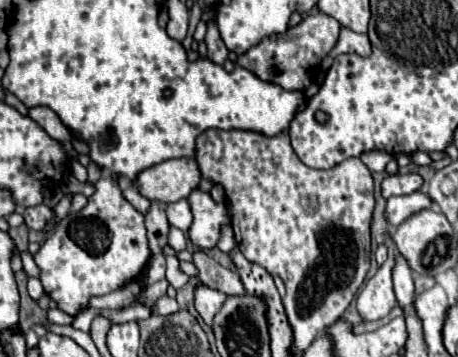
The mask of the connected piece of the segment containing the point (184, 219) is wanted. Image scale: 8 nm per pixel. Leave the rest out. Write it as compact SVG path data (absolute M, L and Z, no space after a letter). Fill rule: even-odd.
M181 199L181 201L175 201L175 203L167 203L165 213L167 213L169 225L181 229L183 233L189 229L189 225L193 221L193 215L191 215L191 209L189 209L187 199Z

